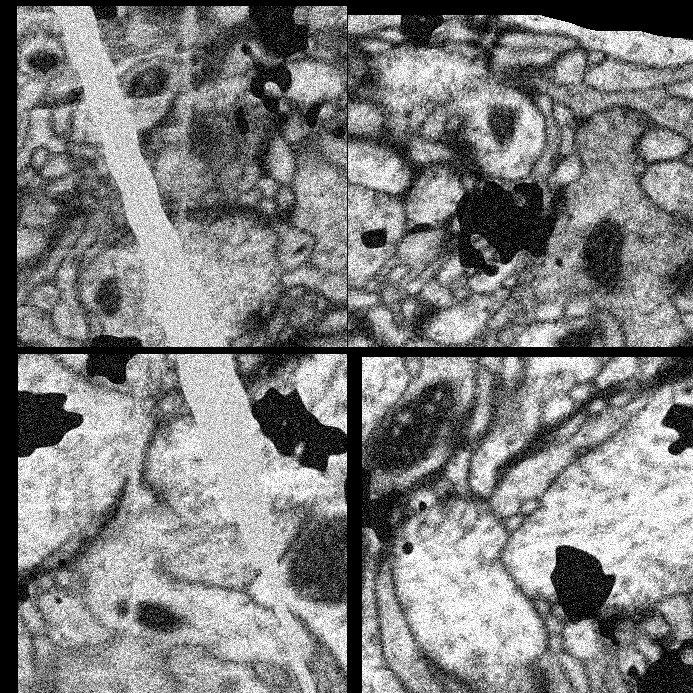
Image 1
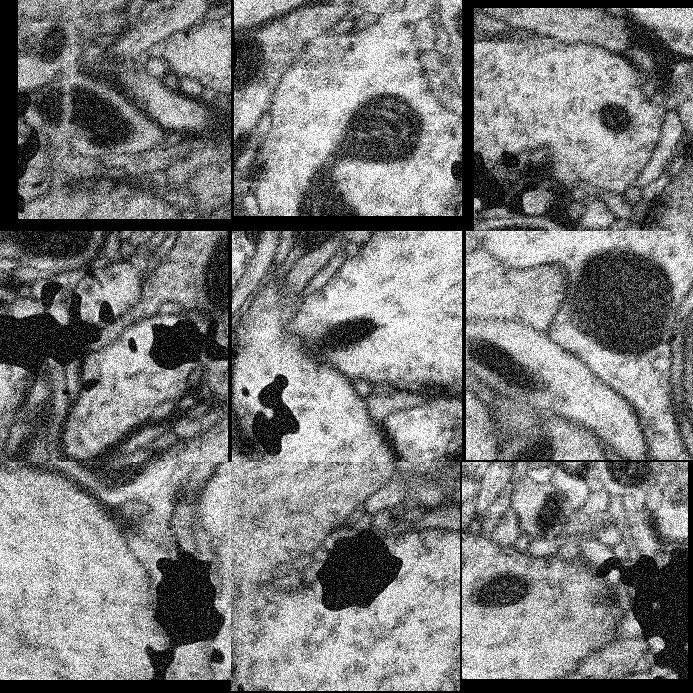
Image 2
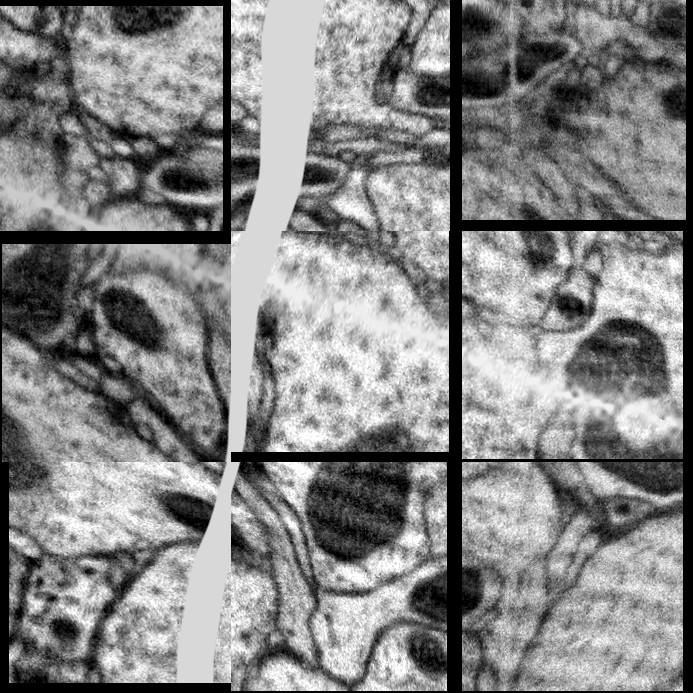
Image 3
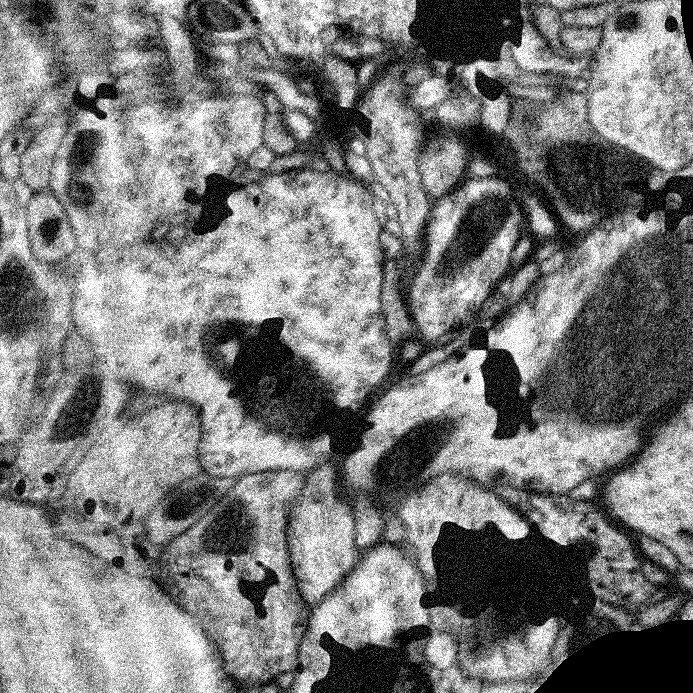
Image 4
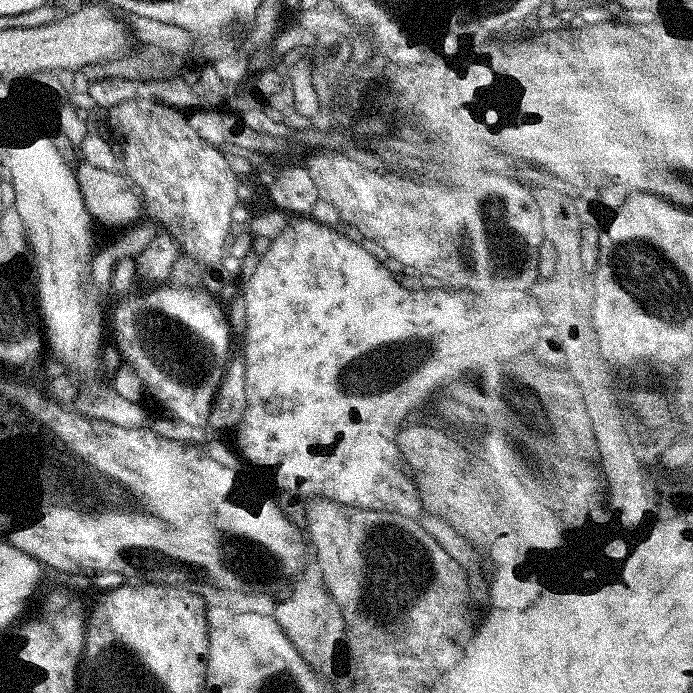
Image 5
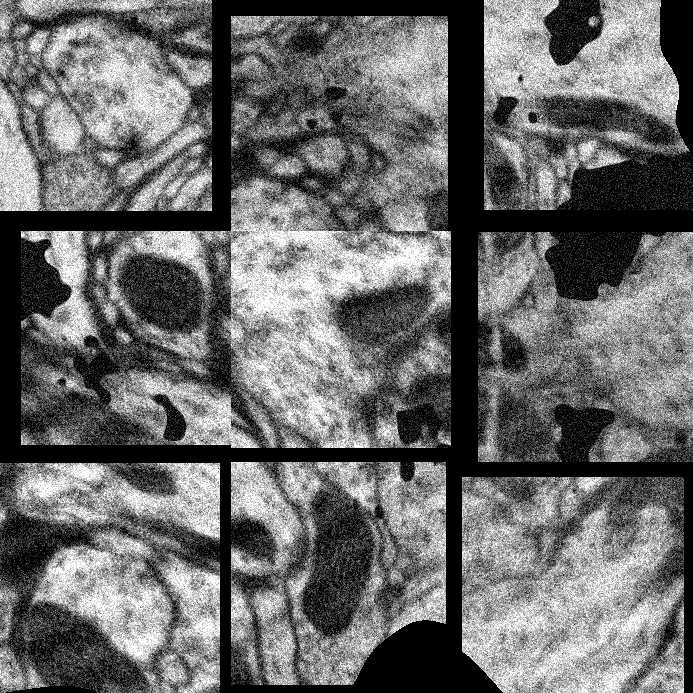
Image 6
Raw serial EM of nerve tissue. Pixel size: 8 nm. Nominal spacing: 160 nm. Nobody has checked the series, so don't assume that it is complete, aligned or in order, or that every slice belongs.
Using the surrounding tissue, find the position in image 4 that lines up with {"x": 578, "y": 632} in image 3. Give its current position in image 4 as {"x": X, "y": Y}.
{"x": 55, "y": 565}

